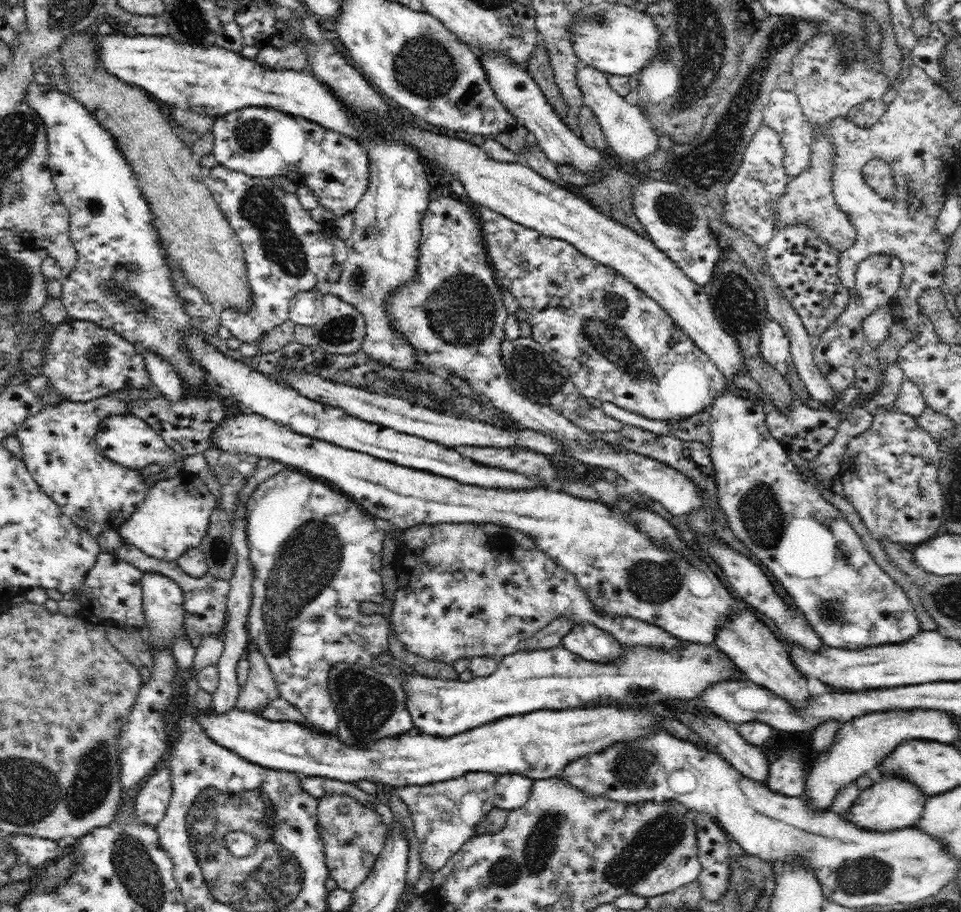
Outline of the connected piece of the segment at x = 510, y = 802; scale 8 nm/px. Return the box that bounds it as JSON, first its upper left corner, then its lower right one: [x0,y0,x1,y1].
[494,774,534,811]

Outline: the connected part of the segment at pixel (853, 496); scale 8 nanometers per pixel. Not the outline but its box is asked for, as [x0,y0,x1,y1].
[839,363,944,547]

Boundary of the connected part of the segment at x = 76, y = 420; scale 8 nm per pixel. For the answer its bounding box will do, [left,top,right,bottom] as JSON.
[14,388,160,539]

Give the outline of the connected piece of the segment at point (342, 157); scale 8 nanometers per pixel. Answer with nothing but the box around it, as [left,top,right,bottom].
[211,107,370,219]

